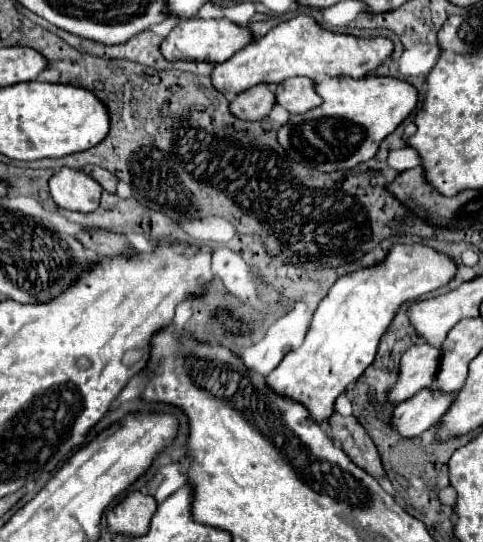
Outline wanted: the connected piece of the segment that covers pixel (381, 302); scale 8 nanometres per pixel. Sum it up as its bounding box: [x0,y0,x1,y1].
[267,243,457,421]

